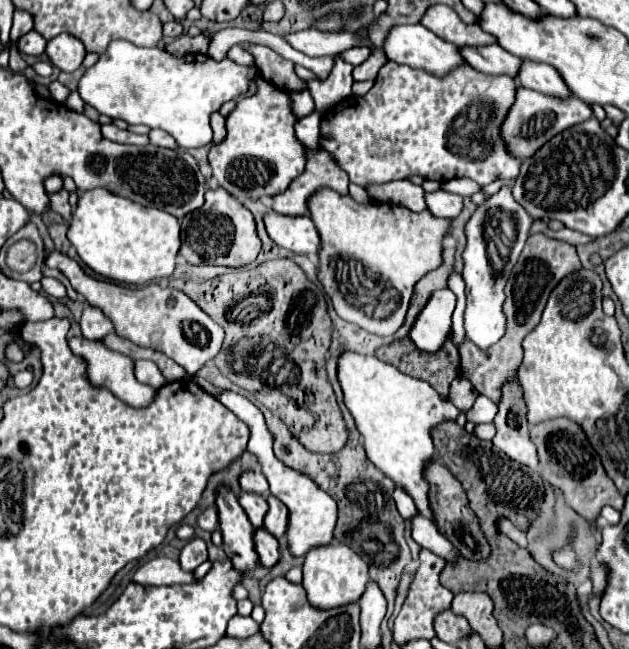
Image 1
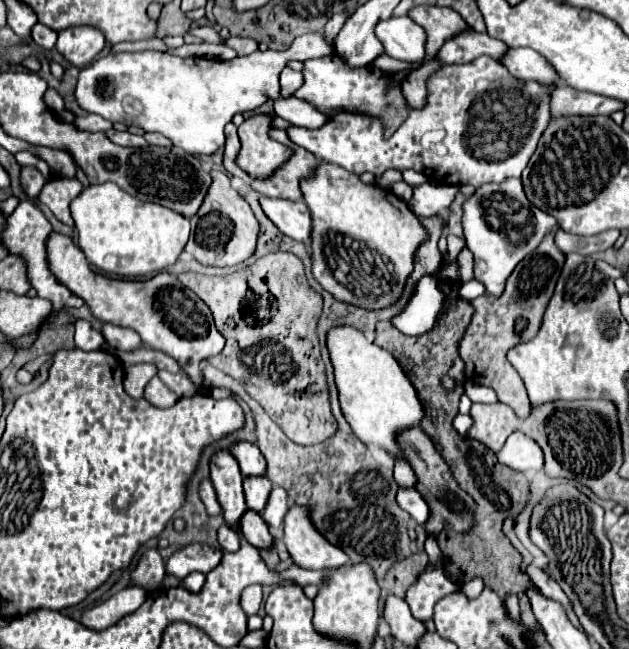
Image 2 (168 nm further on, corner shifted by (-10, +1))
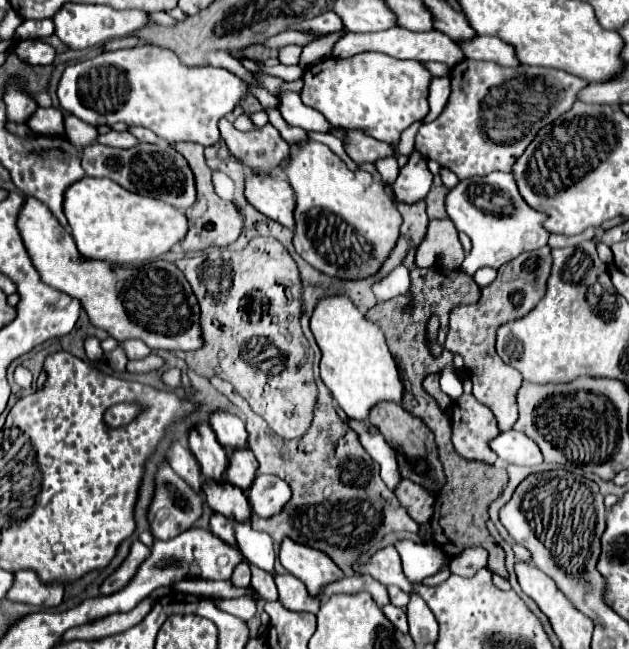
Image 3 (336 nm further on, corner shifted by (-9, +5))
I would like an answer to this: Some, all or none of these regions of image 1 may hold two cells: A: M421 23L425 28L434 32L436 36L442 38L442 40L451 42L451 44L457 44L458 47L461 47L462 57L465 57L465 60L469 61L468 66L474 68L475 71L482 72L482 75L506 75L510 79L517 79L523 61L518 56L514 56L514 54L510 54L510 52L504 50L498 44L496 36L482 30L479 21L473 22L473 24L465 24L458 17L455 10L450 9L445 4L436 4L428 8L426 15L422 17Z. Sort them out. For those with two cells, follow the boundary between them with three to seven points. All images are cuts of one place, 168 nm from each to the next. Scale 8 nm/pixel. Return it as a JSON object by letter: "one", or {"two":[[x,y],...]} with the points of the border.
{"A":{"two":[[497,43],[479,47],[461,47]]}}

